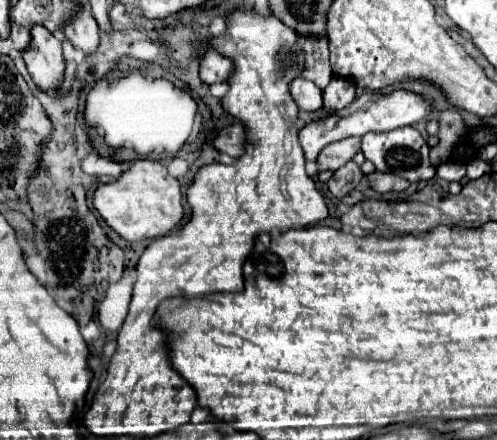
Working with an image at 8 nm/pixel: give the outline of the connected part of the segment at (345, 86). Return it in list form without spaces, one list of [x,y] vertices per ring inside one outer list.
[[[334,77],[322,93],[324,93],[324,107],[328,107],[330,111],[336,111],[354,101],[356,85],[350,83],[348,79]]]

